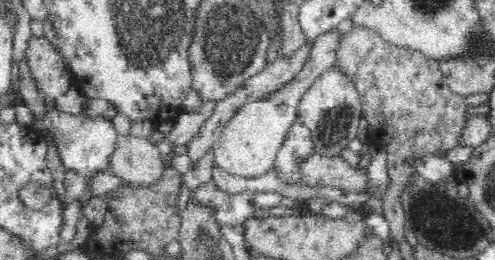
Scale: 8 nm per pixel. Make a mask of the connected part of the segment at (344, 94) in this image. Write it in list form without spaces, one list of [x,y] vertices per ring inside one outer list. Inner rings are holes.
[[[333,65],[316,78],[307,93],[301,97],[297,104],[296,120],[309,129],[313,143],[312,152],[336,157],[349,142],[357,138],[357,126],[362,116],[362,106],[356,87],[339,67]]]

